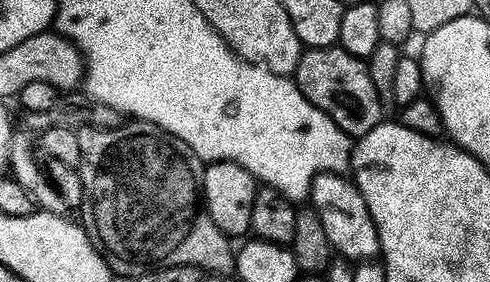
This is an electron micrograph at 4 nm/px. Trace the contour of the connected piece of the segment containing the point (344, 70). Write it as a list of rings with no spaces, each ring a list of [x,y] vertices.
[[[333,46],[301,51],[294,79],[304,97],[325,112],[348,136],[362,137],[382,122],[380,115],[386,108],[378,98],[378,90],[374,90],[374,82],[370,82],[367,63],[344,48]]]

